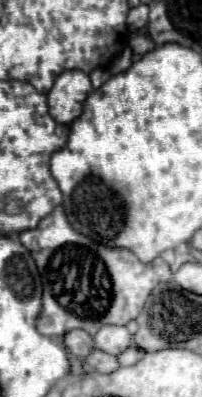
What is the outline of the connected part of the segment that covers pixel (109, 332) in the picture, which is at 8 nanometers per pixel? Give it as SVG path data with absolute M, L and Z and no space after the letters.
M103 326L95 334L95 348L117 356L131 344L131 334L125 326Z

